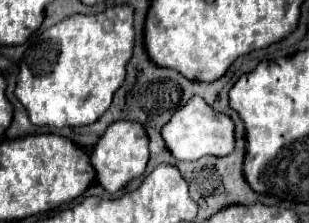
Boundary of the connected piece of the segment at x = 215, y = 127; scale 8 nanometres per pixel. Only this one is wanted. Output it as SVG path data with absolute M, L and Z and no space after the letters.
M194 95L184 107L180 107L174 117L162 127L162 137L166 147L176 159L196 161L204 155L228 155L234 151L234 123L228 115L212 111L212 107L200 97Z

